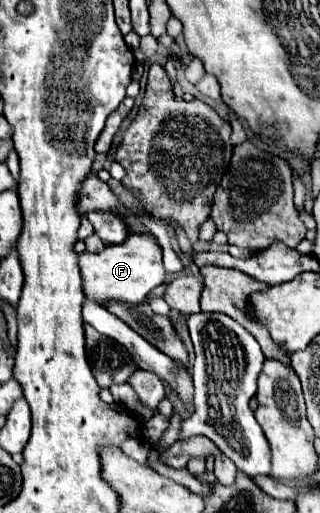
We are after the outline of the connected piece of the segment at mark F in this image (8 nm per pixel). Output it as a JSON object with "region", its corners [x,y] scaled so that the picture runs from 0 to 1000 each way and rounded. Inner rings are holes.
{"region":[[[400,458],[375,478],[331,478],[313,493],[250,493],[244,517],[256,528],[256,559],[275,587],[331,595],[331,587],[388,587],[431,595],[456,575],[513,552],[519,524],[506,517],[506,485],[481,462]]]}

